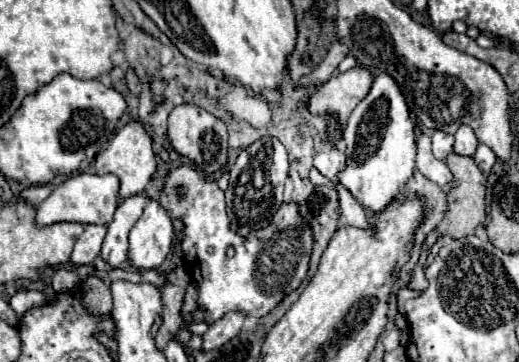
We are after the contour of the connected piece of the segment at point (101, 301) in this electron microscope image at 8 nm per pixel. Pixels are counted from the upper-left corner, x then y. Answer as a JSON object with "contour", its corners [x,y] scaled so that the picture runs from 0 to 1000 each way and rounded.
{"contour":[[[171,762],[171,768],[156,773],[156,807],[160,807],[168,856],[175,856],[179,867],[214,862],[214,807],[187,762]]]}

